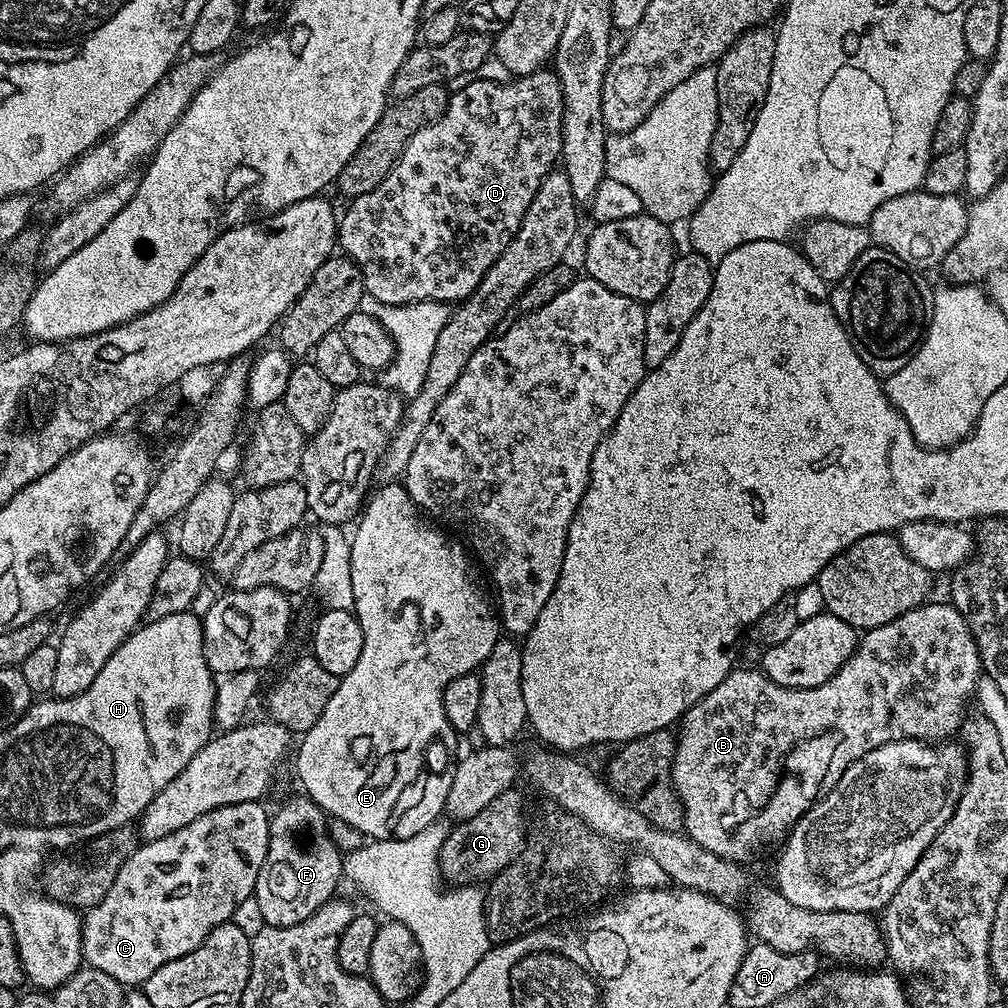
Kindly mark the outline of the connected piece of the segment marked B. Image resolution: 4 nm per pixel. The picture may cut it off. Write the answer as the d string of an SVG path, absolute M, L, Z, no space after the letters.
M932 603L921 604L920 607L902 614L897 620L886 626L867 629L863 633L854 655L829 680L822 682L822 686L813 688L778 686L778 682L771 680L759 667L740 668L740 666L736 666L733 667L729 676L722 678L722 682L718 682L718 686L714 686L714 690L710 690L710 694L706 694L698 702L694 702L694 706L690 706L690 710L686 710L678 721L676 753L672 763L672 785L676 787L676 793L684 807L683 831L686 835L694 842L698 842L698 846L718 854L724 860L745 862L744 860L750 859L763 846L764 840L768 844L774 843L775 840L783 841L794 825L810 811L812 805L817 804L830 790L834 790L834 786L840 781L842 774L846 774L846 770L851 764L858 762L858 758L870 754L870 750L878 750L878 746L893 744L895 740L944 742L955 737L964 722L966 715L964 707L967 706L968 700L970 704L973 699L976 684L979 683L982 675L980 650L966 618L962 618L962 614L953 608L951 603Z

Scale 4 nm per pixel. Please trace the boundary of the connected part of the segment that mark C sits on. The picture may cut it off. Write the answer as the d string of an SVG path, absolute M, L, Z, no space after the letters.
M251 800L222 806L202 814L202 818L194 818L190 826L182 826L174 834L166 834L166 838L137 846L130 858L122 862L100 901L83 913L80 926L83 963L102 970L102 974L110 974L122 986L143 986L158 966L190 954L219 924L229 923L234 910L255 893L262 862L266 862L270 812L262 805Z

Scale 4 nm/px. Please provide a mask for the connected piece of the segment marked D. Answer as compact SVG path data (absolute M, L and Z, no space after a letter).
M541 70L538 72L531 72L528 76L518 76L509 79L509 84L495 84L492 80L476 80L480 78L472 78L467 82L461 83L460 89L457 92L453 91L448 98L448 105L446 110L440 117L434 122L430 122L430 126L422 126L422 130L418 130L418 134L414 134L414 138L410 138L410 142L406 146L406 150L402 150L402 154L398 158L398 162L390 170L390 174L386 174L386 178L382 178L382 182L378 185L373 192L370 194L362 194L361 196L355 197L351 201L352 204L338 220L338 244L342 249L343 255L347 256L349 260L353 260L356 265L360 268L360 273L364 279L364 291L371 299L382 302L383 304L413 304L414 302L426 302L427 300L433 300L439 304L451 305L452 300L455 302L463 302L468 299L468 296L474 289L480 285L480 280L490 270L490 266L494 266L494 262L502 254L502 250L506 250L508 243L514 238L514 234L518 230L518 226L522 222L522 218L526 214L526 210L530 206L530 202L534 202L534 194L538 194L538 186L543 182L545 176L549 172L553 171L554 165L552 164L561 159L560 155L560 143L562 142L562 118L564 117L564 103L562 102L562 90L560 89L560 83L556 77L555 71L552 70Z

